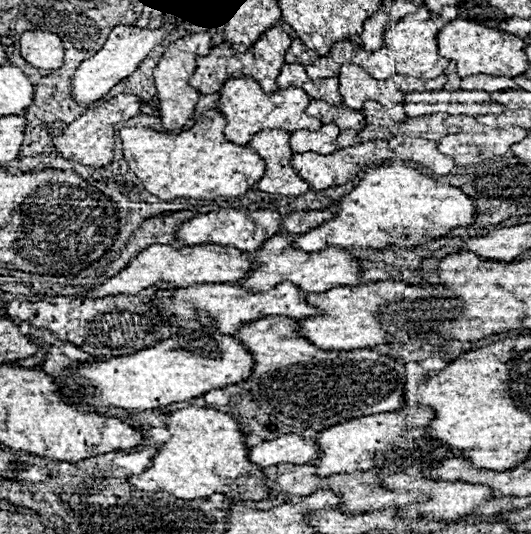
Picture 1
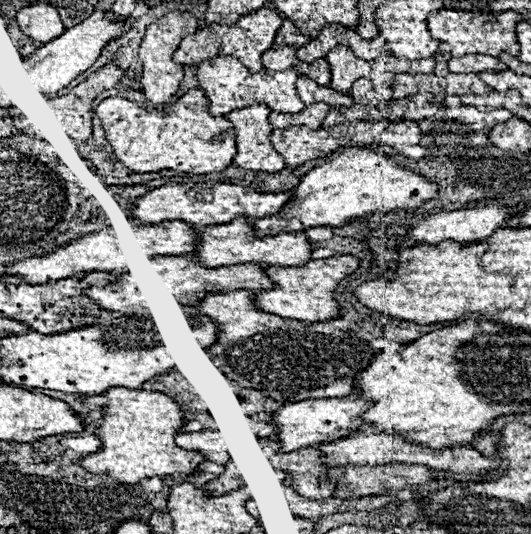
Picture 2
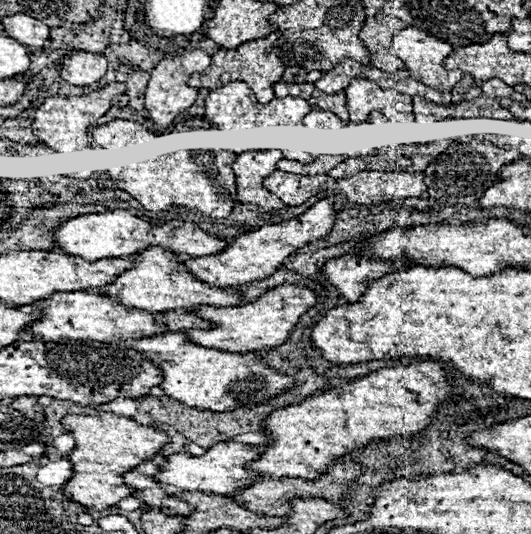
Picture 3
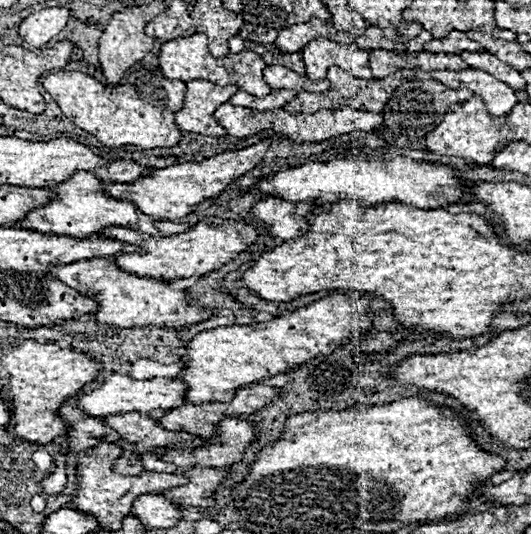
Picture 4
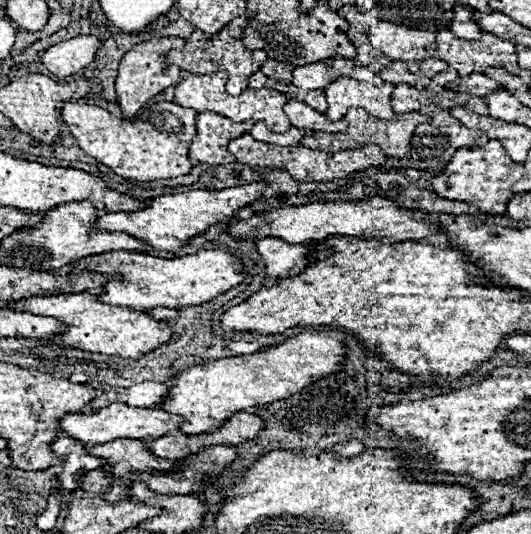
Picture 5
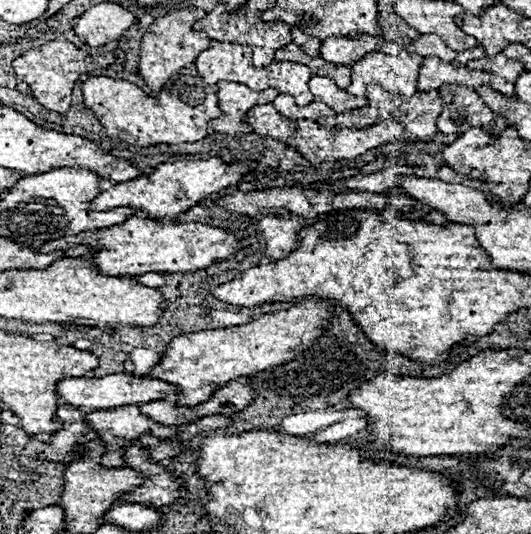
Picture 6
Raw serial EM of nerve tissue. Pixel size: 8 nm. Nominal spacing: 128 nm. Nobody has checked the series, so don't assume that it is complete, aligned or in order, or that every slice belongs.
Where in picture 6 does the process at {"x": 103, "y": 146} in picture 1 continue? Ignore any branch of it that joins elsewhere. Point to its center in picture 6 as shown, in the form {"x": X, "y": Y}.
{"x": 51, "y": 70}

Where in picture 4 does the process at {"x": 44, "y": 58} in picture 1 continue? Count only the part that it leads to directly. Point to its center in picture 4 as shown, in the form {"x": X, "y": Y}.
{"x": 43, "y": 26}

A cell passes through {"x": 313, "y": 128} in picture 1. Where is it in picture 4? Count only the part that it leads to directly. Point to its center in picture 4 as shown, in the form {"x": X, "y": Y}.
{"x": 187, "y": 60}

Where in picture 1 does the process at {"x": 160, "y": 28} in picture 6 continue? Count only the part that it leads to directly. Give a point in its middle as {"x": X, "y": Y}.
{"x": 178, "y": 101}

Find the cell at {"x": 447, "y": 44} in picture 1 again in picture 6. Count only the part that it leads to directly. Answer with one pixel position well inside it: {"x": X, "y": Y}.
{"x": 496, "y": 27}

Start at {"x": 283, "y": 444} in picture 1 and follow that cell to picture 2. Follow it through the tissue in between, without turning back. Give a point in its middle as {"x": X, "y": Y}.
{"x": 217, "y": 446}

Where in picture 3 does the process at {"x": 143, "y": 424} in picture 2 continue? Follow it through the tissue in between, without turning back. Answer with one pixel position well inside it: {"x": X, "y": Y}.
{"x": 106, "y": 446}

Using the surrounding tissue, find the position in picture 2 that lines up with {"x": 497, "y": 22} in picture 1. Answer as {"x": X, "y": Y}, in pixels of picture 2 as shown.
{"x": 486, "y": 1}

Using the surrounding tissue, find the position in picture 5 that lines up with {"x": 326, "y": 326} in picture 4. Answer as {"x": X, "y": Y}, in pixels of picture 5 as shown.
{"x": 340, "y": 360}

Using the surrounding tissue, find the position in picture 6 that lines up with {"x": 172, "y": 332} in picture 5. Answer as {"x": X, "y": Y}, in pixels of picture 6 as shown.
{"x": 191, "y": 300}

